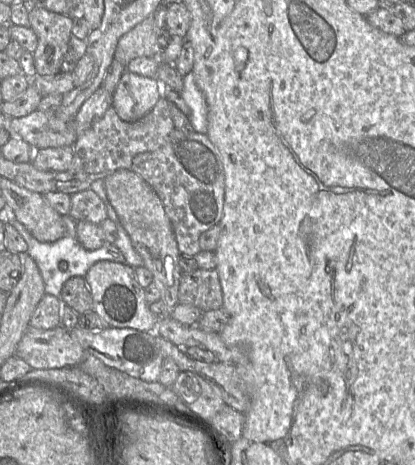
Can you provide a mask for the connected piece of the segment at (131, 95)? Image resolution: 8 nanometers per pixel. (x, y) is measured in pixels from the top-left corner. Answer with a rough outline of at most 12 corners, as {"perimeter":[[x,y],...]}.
{"perimeter":[[126,70],[112,106],[125,122],[146,116],[162,85]]}

